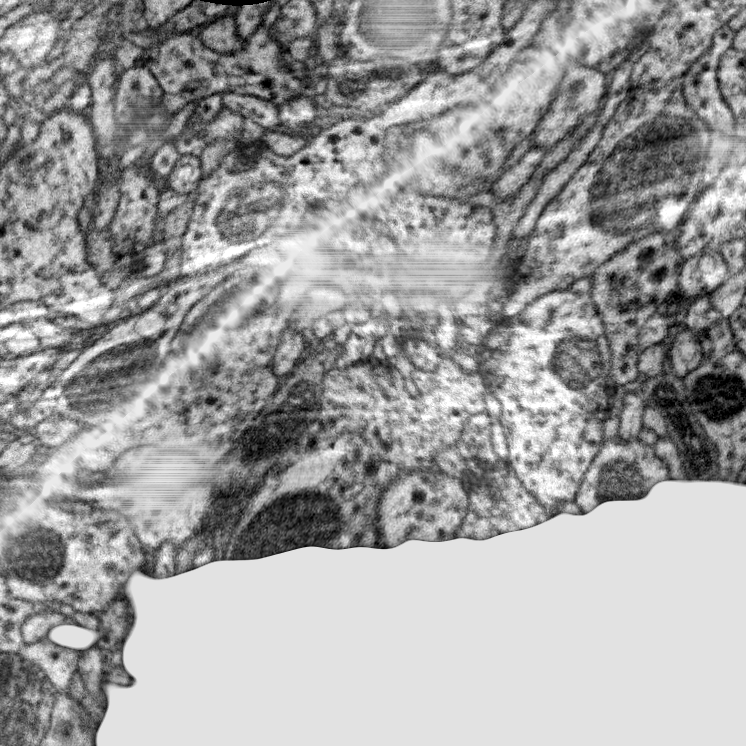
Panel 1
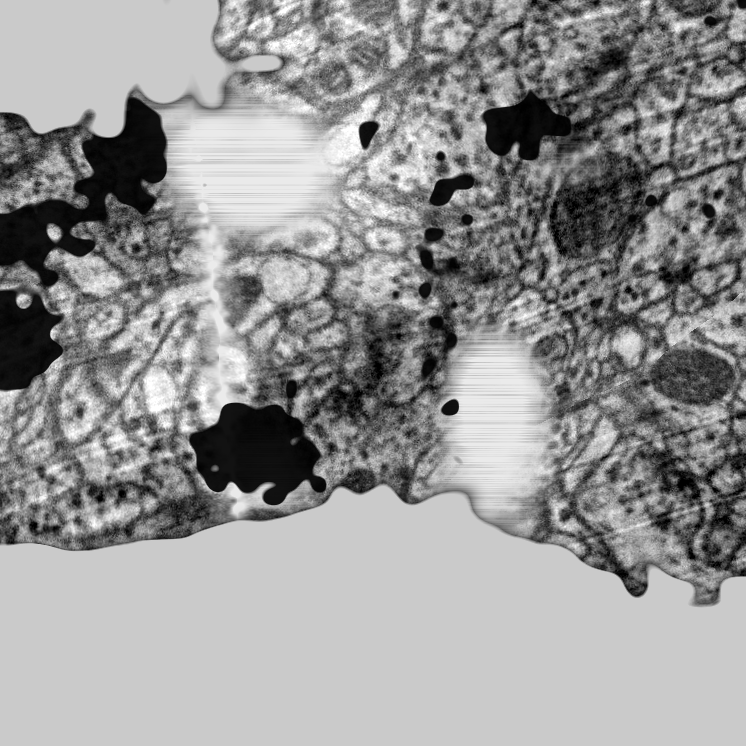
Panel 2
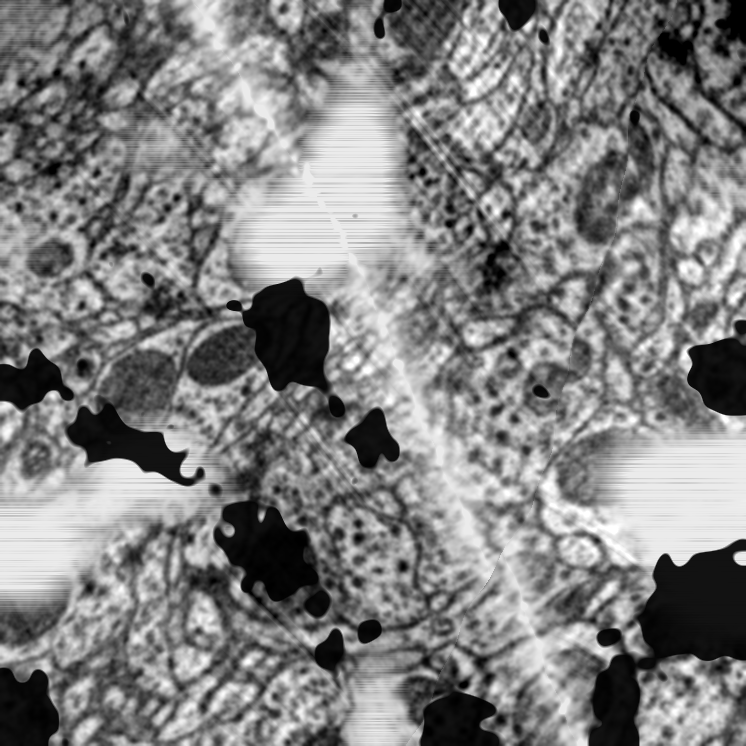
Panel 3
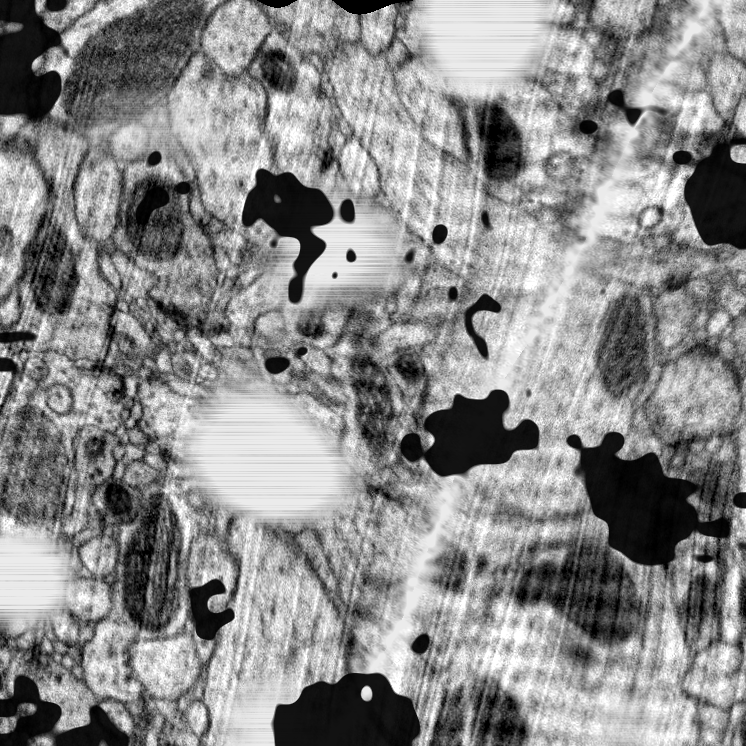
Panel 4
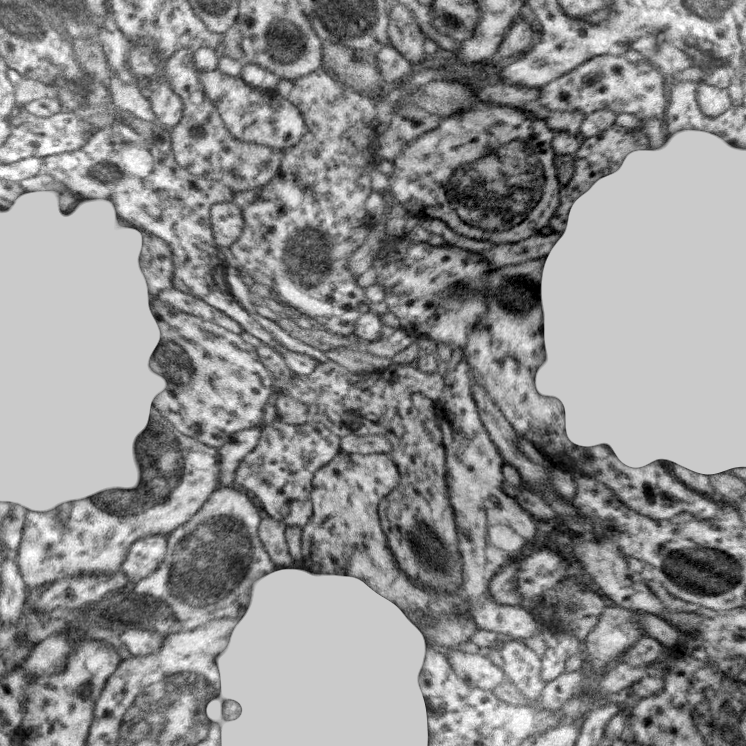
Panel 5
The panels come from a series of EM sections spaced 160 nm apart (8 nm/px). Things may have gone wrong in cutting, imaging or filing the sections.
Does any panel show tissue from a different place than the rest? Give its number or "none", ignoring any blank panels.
4

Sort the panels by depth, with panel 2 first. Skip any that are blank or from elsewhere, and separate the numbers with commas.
2, 1, 3, 5

